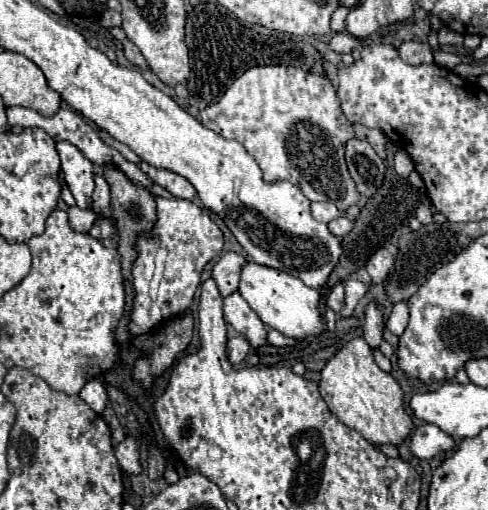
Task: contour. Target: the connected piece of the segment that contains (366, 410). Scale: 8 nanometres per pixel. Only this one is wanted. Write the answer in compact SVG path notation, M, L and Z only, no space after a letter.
M353 338L325 364L319 390L329 410L371 444L399 446L413 430L413 416L405 408L401 386L389 372L383 372L375 364L373 352L363 338Z

